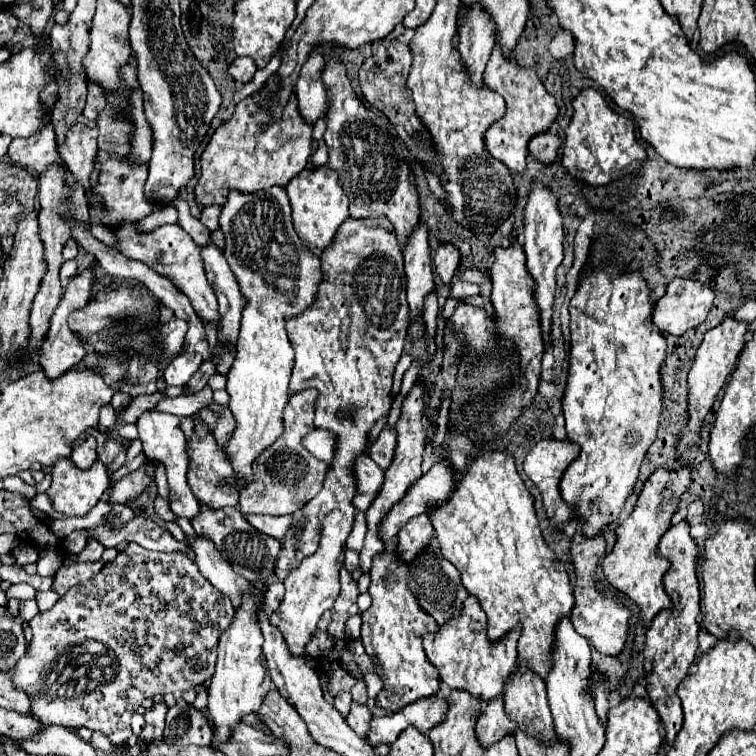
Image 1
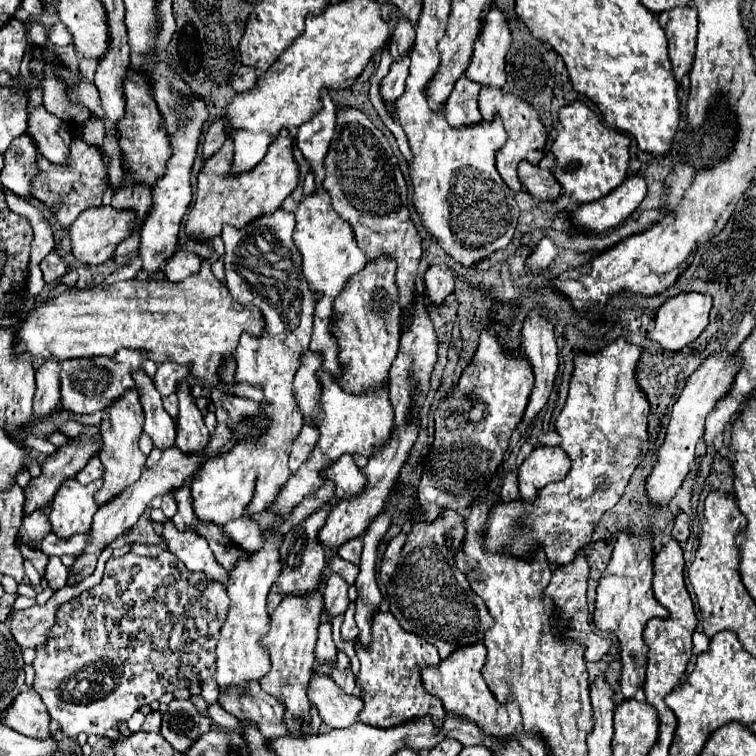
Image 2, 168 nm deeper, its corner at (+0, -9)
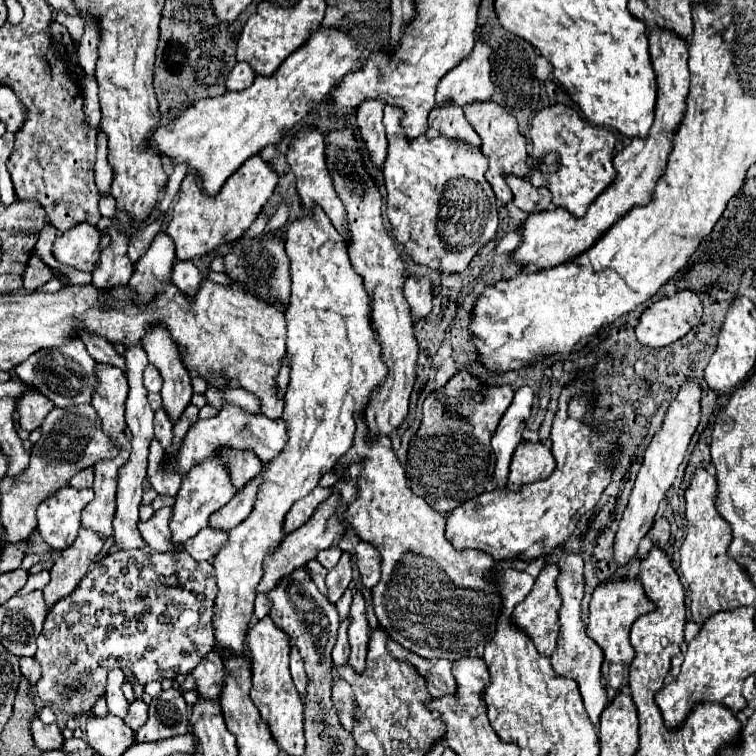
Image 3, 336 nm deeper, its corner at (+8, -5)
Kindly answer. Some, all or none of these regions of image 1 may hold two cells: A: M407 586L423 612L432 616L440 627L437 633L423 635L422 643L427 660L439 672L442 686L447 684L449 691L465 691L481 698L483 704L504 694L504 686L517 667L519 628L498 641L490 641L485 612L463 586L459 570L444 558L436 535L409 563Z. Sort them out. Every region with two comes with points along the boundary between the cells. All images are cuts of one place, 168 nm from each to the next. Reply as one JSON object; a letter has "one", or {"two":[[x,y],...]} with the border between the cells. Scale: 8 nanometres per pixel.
{"A":{"two":[[469,595],[462,603],[460,613],[453,618],[449,618],[439,626]]}}

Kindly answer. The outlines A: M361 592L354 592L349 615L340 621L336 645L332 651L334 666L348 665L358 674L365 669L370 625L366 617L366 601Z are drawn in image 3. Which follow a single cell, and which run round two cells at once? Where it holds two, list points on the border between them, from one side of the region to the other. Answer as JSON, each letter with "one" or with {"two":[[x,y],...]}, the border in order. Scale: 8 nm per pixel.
{"A":{"two":[[349,615],[347,628],[347,640],[349,643],[348,664]]}}

